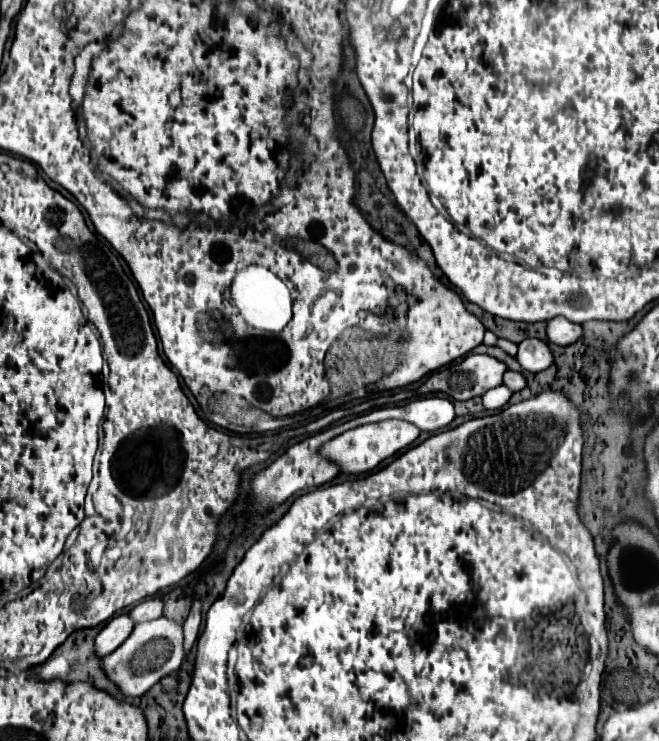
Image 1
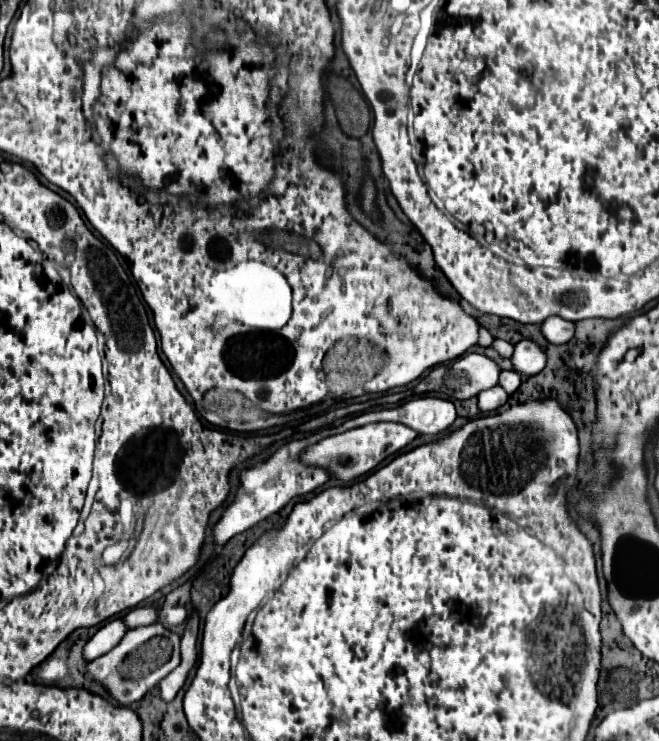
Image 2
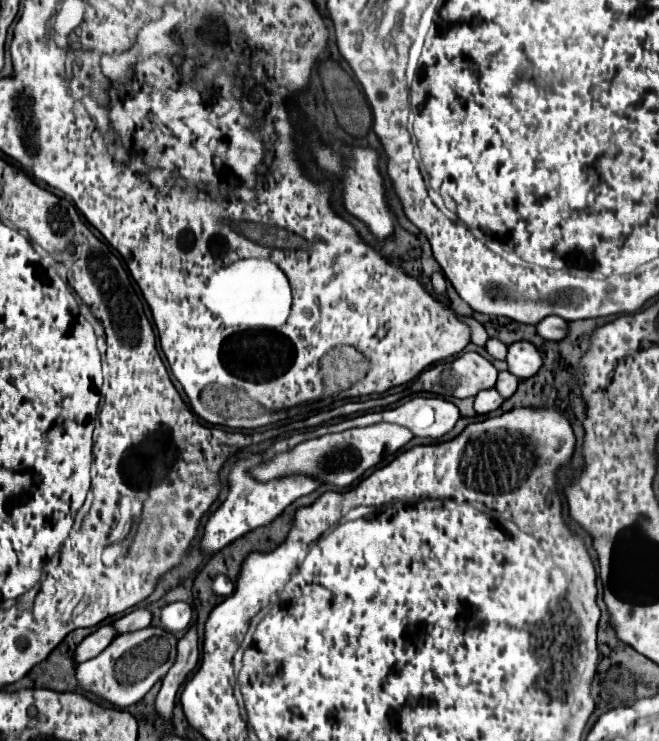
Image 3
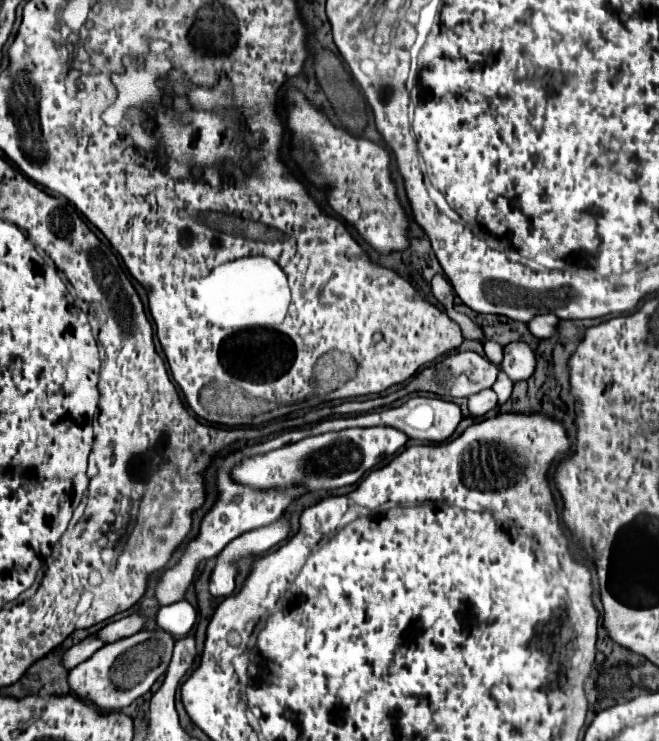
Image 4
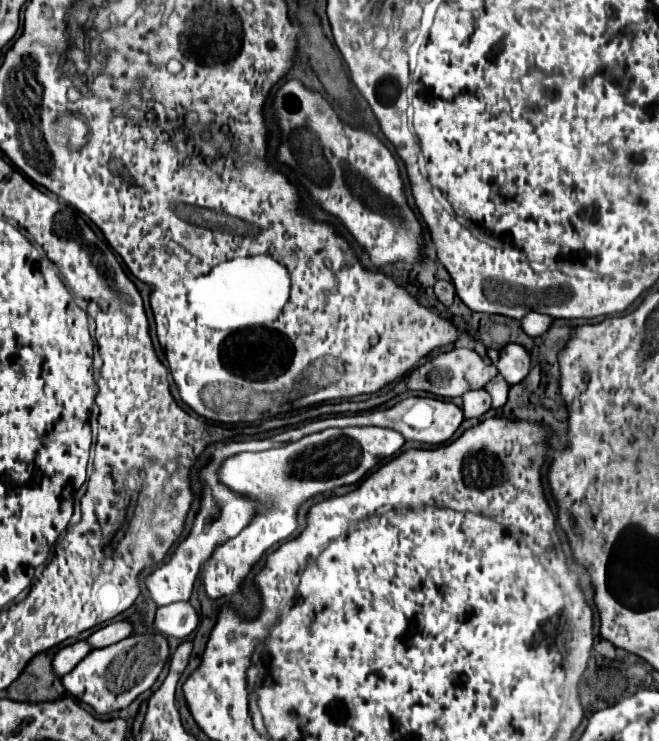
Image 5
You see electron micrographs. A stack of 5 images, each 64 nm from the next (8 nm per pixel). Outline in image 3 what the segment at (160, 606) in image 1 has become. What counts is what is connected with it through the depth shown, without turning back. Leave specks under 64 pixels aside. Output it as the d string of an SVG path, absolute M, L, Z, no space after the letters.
M138 608L138 610L132 610L132 612L124 614L120 620L116 620L114 628L118 630L118 634L134 632L134 630L150 626L150 620L152 620L152 612L146 610L146 608Z

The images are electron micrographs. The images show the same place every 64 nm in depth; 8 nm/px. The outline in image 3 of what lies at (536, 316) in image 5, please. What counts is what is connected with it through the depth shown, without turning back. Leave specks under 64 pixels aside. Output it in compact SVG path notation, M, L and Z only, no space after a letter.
M548 316L540 324L536 324L536 330L544 340L560 342L568 336L568 322L564 322L560 316Z

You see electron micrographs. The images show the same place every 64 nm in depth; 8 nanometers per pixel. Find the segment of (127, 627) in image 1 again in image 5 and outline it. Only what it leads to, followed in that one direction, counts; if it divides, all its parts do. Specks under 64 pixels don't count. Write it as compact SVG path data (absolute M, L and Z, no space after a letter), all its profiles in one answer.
M86 640L62 648L62 650L54 656L54 662L52 662L54 672L56 672L58 676L68 674L68 672L70 672L80 660L84 660L86 654L90 654L90 652L92 652L92 646L90 646Z

